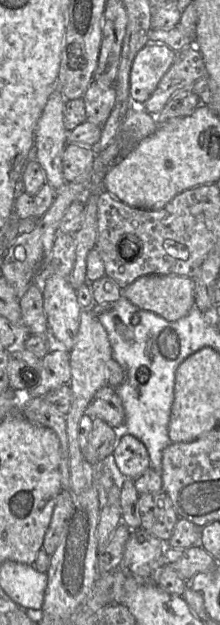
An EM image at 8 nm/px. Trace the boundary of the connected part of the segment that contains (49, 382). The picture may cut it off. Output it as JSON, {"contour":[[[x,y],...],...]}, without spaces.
{"contour":[[[56,349],[49,352],[38,363],[38,383],[30,388],[28,397],[43,397],[50,391],[63,385],[69,385],[71,380],[70,352]]]}

